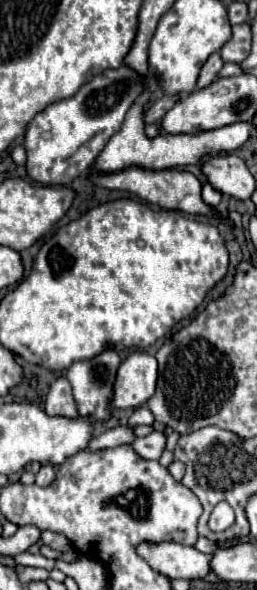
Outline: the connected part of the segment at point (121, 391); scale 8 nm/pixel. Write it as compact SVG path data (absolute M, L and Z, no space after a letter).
M135 351L121 363L117 371L113 393L115 401L111 401L111 405L115 403L115 407L119 409L141 407L153 397L155 383L157 383L157 359L151 353Z

